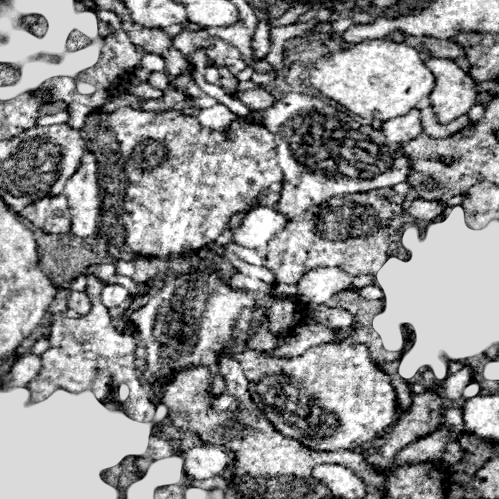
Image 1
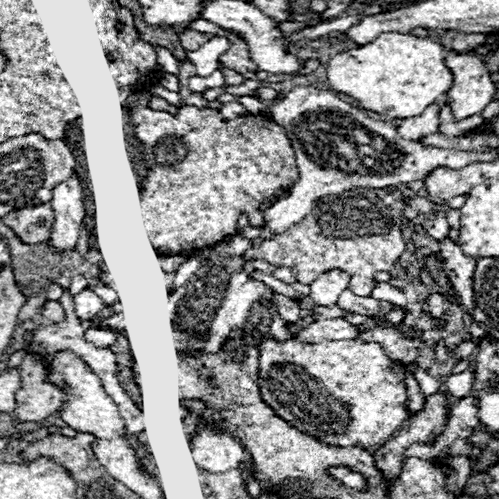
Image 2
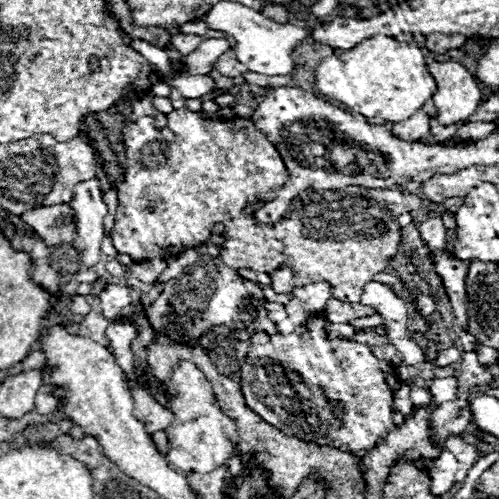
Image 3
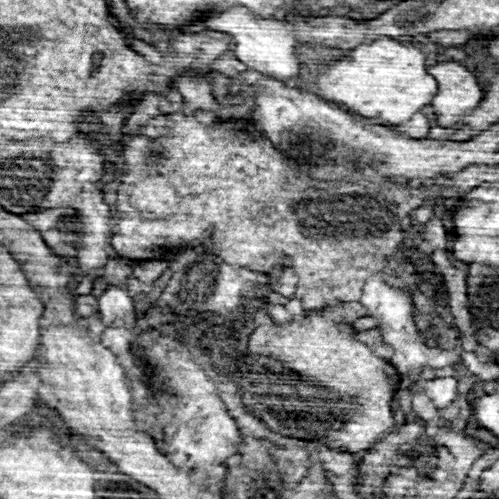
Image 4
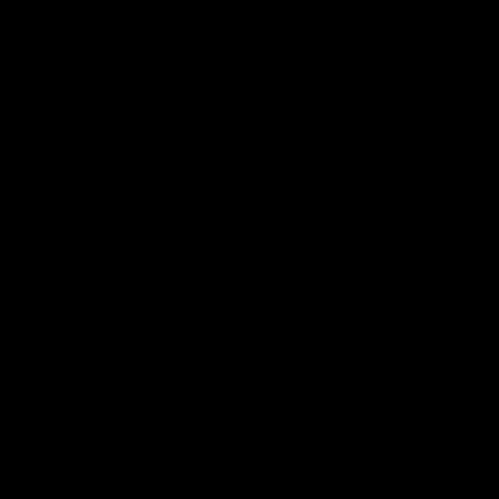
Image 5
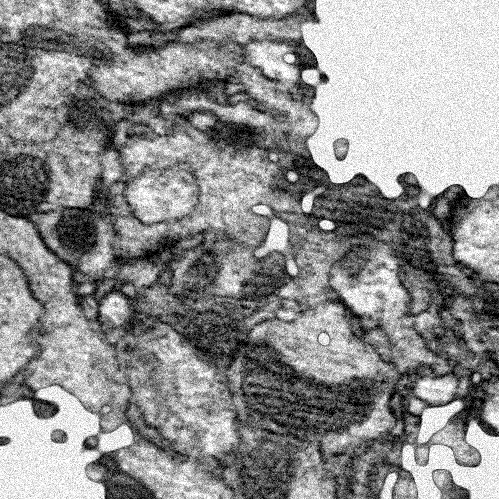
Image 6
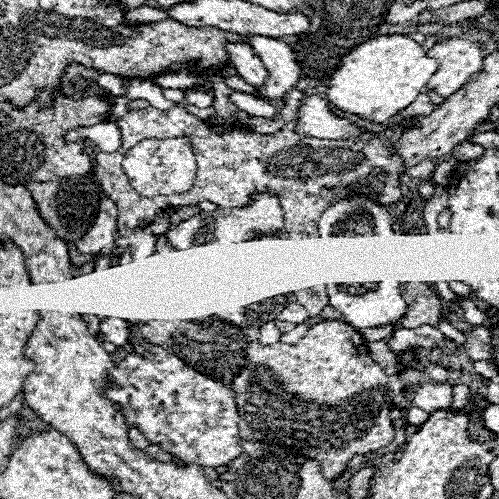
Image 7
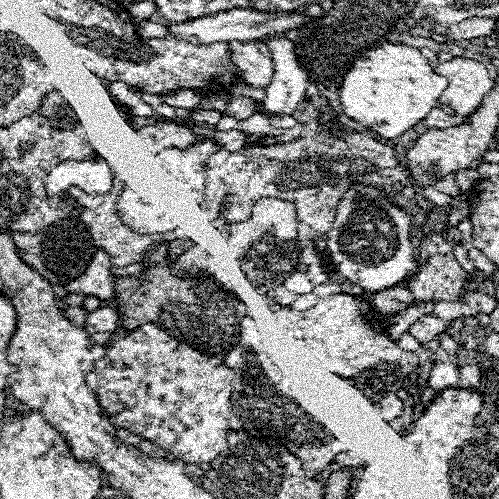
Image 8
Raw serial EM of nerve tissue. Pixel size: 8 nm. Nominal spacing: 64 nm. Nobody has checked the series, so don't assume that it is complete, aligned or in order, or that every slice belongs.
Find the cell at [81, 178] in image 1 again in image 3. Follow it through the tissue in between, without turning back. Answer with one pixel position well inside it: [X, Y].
[89, 204]

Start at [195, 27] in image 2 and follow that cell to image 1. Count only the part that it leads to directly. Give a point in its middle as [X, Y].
[241, 35]

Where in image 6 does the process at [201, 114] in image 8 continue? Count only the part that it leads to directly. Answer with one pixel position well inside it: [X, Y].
[206, 122]

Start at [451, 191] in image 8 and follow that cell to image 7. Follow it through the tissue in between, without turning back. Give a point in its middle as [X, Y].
[307, 173]

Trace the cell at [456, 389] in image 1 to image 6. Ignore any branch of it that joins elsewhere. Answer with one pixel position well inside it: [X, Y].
[440, 391]

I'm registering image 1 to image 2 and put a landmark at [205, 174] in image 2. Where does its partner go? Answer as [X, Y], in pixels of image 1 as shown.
[185, 179]

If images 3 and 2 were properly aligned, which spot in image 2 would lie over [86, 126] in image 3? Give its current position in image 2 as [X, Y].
[67, 131]

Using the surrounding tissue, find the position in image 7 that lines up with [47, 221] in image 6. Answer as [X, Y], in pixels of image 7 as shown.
[45, 189]

